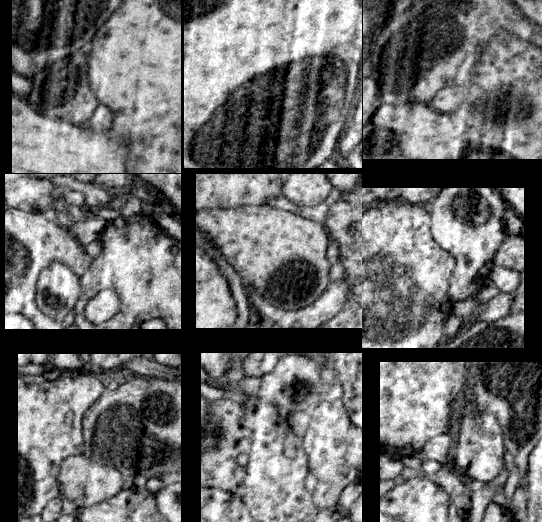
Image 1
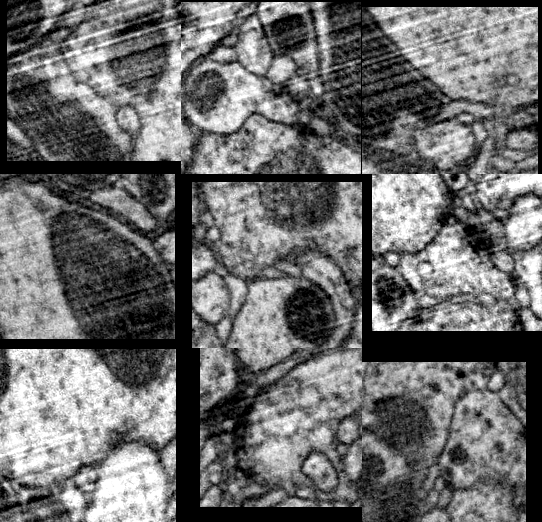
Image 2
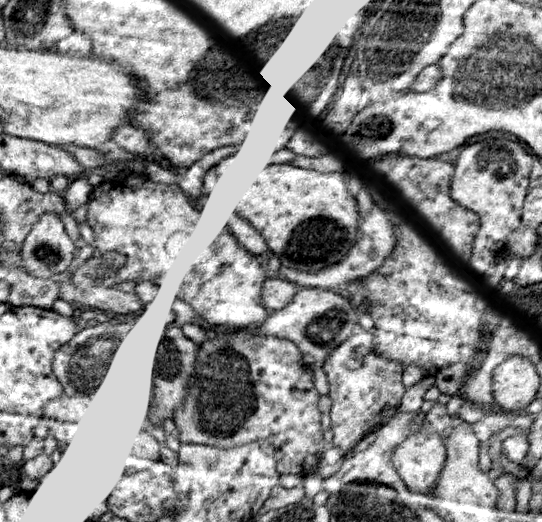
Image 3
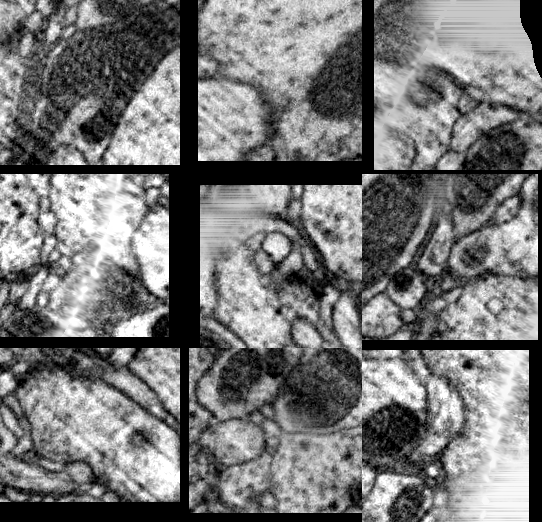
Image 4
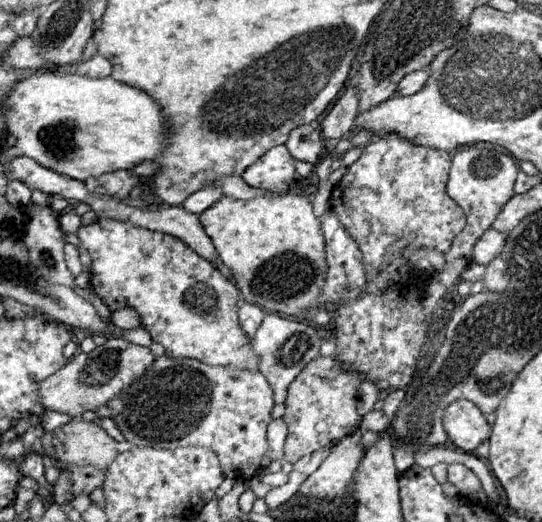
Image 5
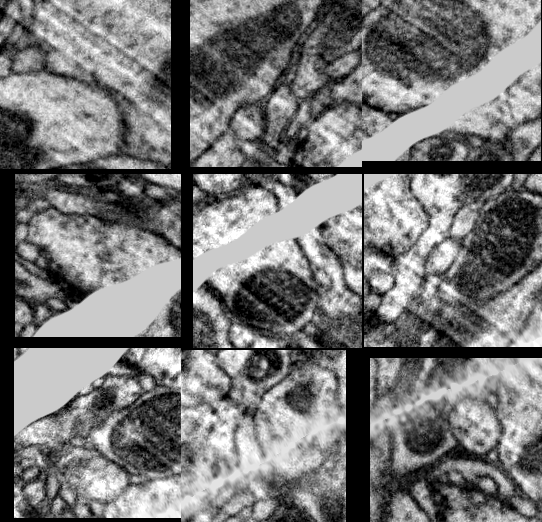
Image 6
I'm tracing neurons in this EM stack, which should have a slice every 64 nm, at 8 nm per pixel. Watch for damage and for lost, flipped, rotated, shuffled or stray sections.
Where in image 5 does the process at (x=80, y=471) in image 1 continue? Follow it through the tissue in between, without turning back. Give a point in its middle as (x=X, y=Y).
(x=76, y=442)

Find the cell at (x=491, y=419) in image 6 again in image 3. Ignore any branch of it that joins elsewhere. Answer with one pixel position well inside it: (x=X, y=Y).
(x=515, y=383)

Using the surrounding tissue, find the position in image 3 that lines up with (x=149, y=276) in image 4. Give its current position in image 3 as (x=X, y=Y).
(x=409, y=491)

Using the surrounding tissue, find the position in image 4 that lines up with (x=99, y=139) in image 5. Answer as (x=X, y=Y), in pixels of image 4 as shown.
(x=220, y=135)

